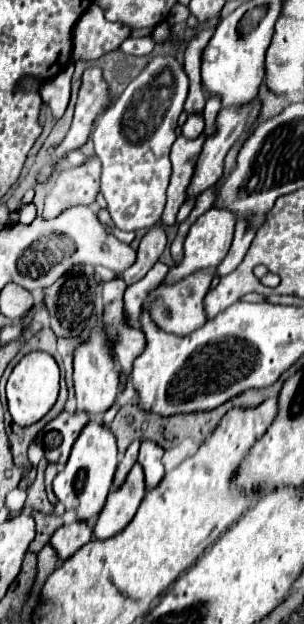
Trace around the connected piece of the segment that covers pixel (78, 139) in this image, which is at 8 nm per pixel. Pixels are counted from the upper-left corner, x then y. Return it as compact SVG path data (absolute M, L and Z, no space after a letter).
M87 68L81 78L81 88L79 88L79 98L77 98L71 130L65 136L65 140L55 148L55 154L53 154L55 160L61 160L69 150L79 148L87 142L93 120L107 108L107 104L109 104L107 82L103 80L101 70Z

